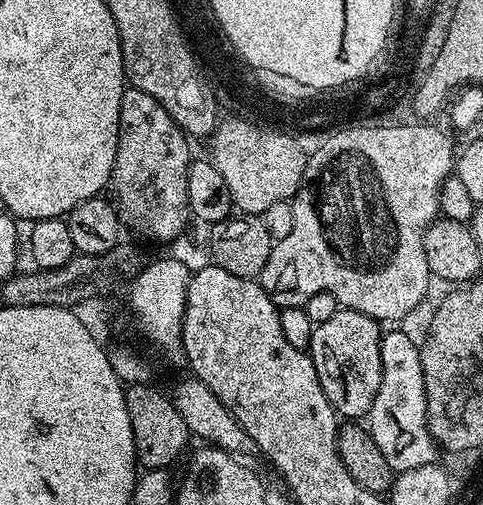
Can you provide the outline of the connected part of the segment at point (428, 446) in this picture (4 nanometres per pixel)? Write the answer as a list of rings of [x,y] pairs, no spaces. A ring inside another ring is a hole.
[[[387,330],[382,336],[380,357],[382,358],[382,380],[380,389],[376,393],[376,401],[372,401],[372,409],[368,416],[369,435],[388,461],[388,465],[395,469],[438,463],[440,448],[426,427],[426,390],[424,389],[424,373],[420,365],[419,344],[413,343],[402,331]]]

